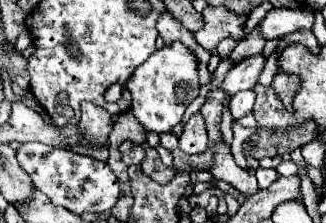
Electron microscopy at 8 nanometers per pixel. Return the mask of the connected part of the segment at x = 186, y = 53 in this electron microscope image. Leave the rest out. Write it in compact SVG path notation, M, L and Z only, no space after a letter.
M172 42L170 46L156 50L144 64L134 70L132 78L126 84L132 92L130 112L138 118L146 132L170 132L182 120L188 104L198 96L200 86L196 68L196 56L182 42Z

